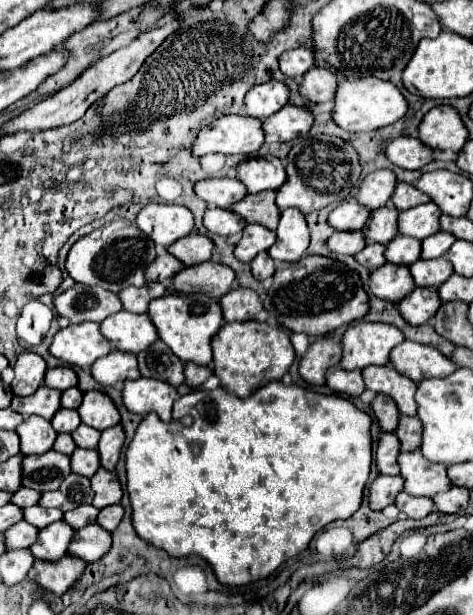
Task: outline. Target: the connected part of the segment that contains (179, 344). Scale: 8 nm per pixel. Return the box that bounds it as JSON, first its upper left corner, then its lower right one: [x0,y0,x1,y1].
[148,293,224,363]

